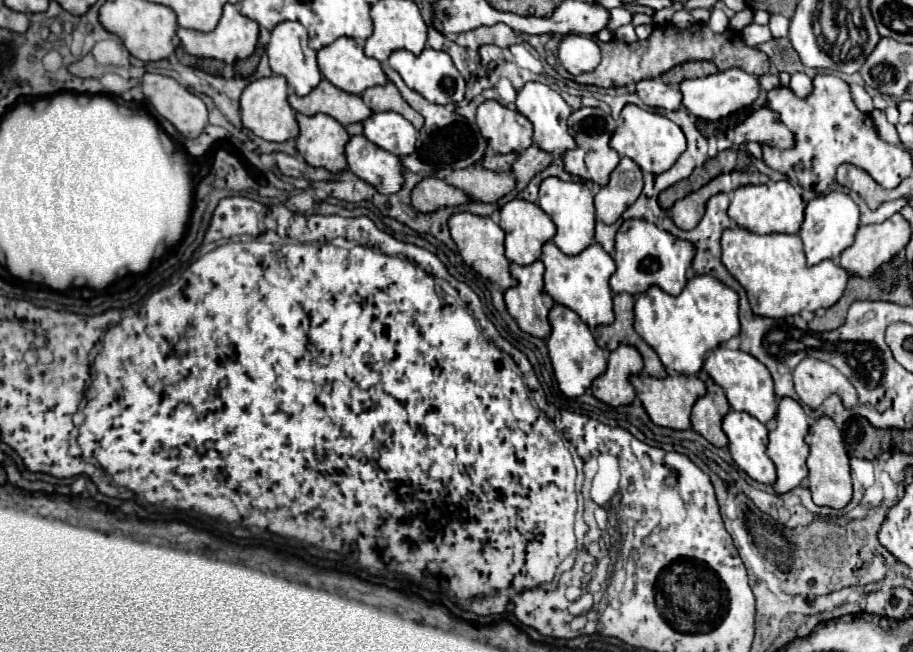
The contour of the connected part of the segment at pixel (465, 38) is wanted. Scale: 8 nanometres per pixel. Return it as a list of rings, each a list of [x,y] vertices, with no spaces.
[[[493,24],[493,26],[479,26],[475,30],[458,34],[455,42],[461,47],[478,50],[486,44],[509,48],[517,44],[519,38],[507,24]]]

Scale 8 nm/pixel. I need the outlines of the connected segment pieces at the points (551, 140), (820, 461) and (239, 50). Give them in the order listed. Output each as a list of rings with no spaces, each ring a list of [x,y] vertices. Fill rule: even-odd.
[[[527,82],[519,92],[515,100],[515,110],[523,114],[533,124],[533,144],[549,154],[563,154],[567,150],[575,148],[575,140],[567,132],[567,118],[573,112],[569,104],[547,84],[541,82]]]
[[[821,418],[811,426],[811,436],[805,436],[805,442],[811,448],[811,454],[807,458],[809,468],[809,490],[813,494],[813,502],[817,506],[829,506],[829,508],[845,508],[851,502],[851,474],[849,474],[849,456],[843,446],[843,436],[837,430],[835,422],[829,418]]]
[[[227,4],[223,8],[223,16],[217,24],[215,30],[211,32],[197,32],[197,30],[187,30],[187,28],[179,28],[179,40],[181,40],[181,46],[191,54],[191,56],[197,56],[197,58],[213,58],[213,60],[221,60],[225,64],[235,64],[237,60],[243,60],[243,58],[249,58],[253,52],[255,52],[255,46],[257,46],[257,38],[259,38],[259,26],[257,22],[245,18],[237,6],[233,4]]]

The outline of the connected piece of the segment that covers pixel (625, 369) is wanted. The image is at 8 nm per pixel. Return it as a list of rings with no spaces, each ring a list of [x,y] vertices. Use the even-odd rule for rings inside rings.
[[[619,346],[609,354],[607,372],[593,382],[591,392],[597,400],[609,406],[627,406],[635,400],[635,390],[629,378],[641,372],[643,372],[641,354],[633,346]]]

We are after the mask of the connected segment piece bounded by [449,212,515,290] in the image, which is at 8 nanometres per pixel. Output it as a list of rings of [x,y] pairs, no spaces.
[[[461,212],[461,214],[453,214],[449,218],[449,230],[451,230],[451,238],[457,244],[459,254],[463,256],[465,264],[469,264],[483,278],[499,284],[503,290],[507,290],[515,284],[515,280],[509,274],[509,260],[505,258],[505,246],[503,246],[505,232],[499,228],[499,224],[495,224],[491,218]]]

